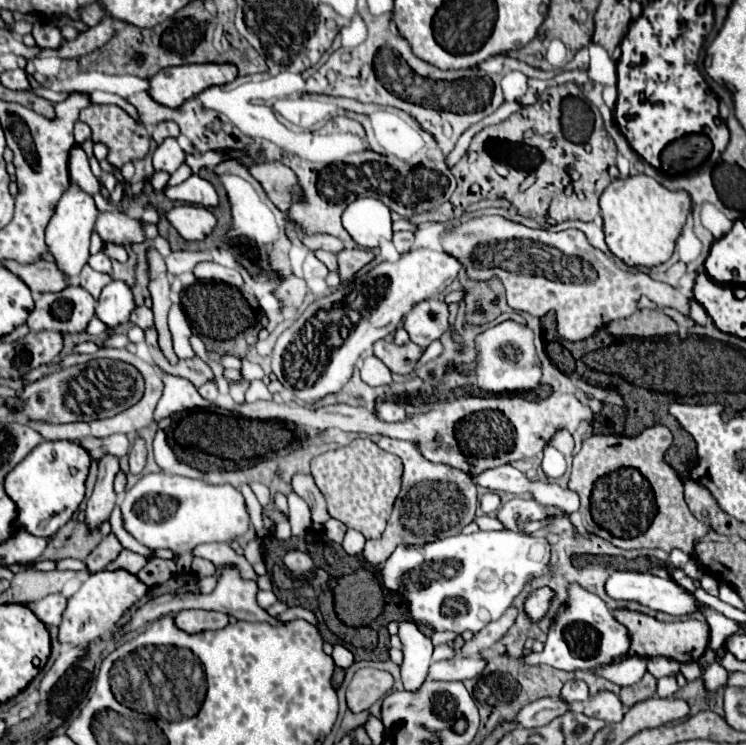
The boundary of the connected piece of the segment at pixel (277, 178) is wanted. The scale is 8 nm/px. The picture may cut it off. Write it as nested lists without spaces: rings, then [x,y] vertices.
[[[262,162],[250,168],[250,176],[256,178],[268,198],[280,212],[288,212],[292,206],[292,196],[302,196],[302,188],[298,184],[298,176],[292,168],[282,162]]]

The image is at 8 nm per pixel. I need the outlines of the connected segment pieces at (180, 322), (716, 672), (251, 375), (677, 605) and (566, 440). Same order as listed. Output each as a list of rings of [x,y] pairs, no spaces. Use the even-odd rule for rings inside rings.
[[[173,304],[168,315],[168,326],[172,333],[174,352],[178,358],[192,358],[194,352],[190,348],[188,336],[192,334],[190,323],[180,304]],[[176,312],[176,314],[174,314]]]
[[[714,662],[714,664],[704,672],[706,688],[708,688],[710,692],[716,692],[718,688],[726,686],[726,676],[728,676],[728,672],[726,672],[718,662]]]
[[[242,360],[244,362],[244,366],[242,366],[242,376],[244,376],[244,380],[260,380],[260,378],[264,378],[264,370],[258,366],[258,364],[252,364],[252,362],[248,362],[248,360]]]
[[[612,572],[612,576],[606,580],[606,594],[614,600],[632,600],[672,616],[698,610],[698,602],[676,582],[650,572]]]
[[[558,430],[552,440],[550,440],[550,446],[554,446],[556,450],[562,450],[562,452],[572,452],[574,448],[574,438],[568,430]]]

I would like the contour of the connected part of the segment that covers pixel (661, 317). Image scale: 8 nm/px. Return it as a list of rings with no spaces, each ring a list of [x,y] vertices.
[[[638,310],[630,318],[622,320],[612,320],[608,326],[608,332],[612,336],[666,336],[666,334],[676,334],[676,322],[666,316],[662,310]]]

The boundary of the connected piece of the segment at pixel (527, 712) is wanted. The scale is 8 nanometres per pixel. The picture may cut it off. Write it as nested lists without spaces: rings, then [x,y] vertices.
[[[540,698],[530,702],[516,714],[516,724],[522,728],[538,728],[552,722],[556,716],[564,714],[568,706],[560,698]]]

